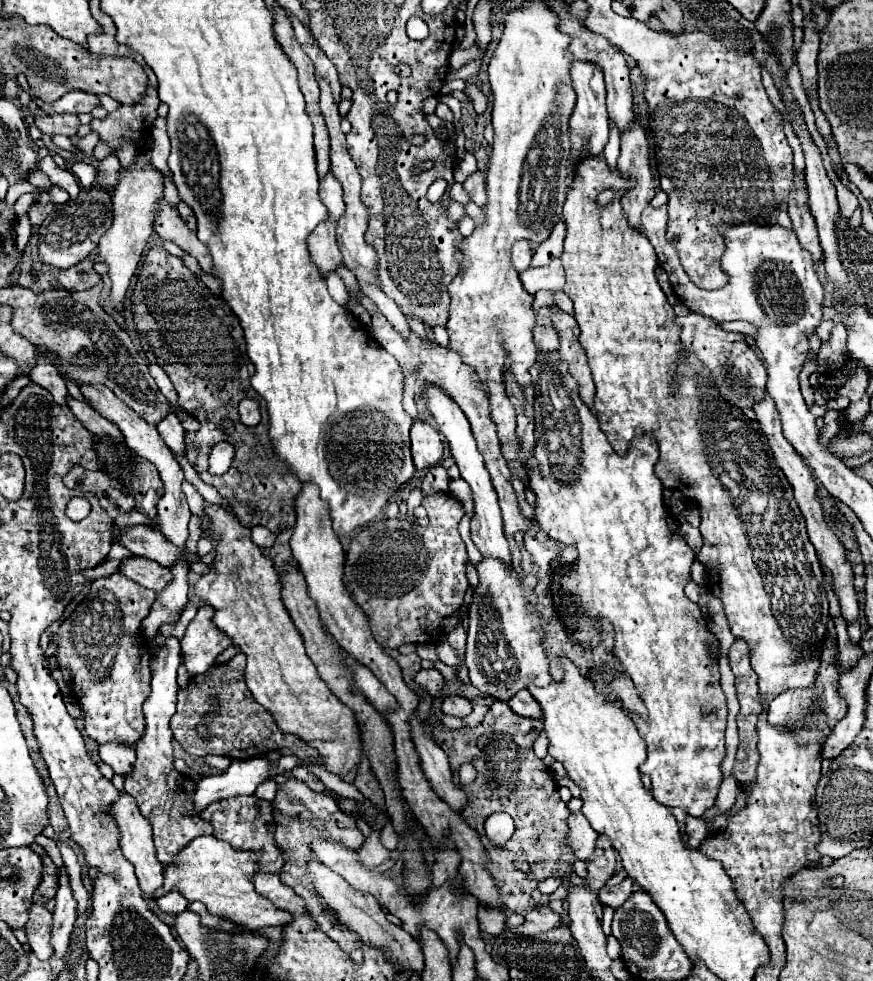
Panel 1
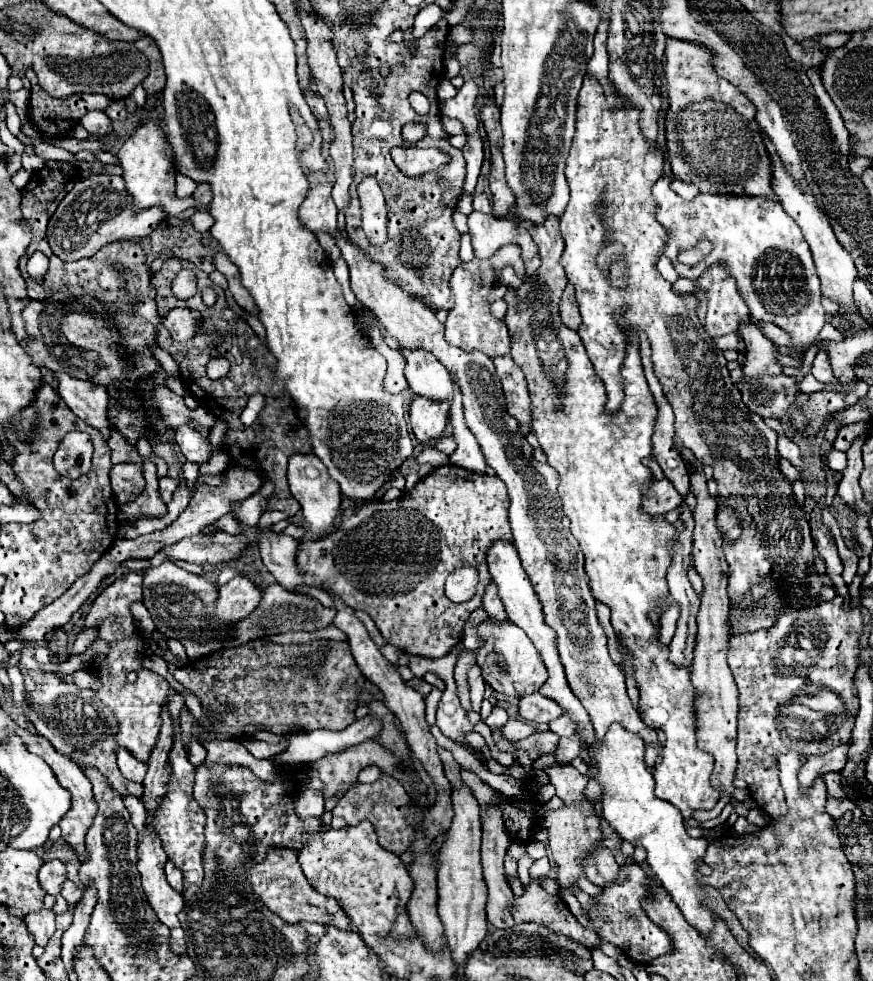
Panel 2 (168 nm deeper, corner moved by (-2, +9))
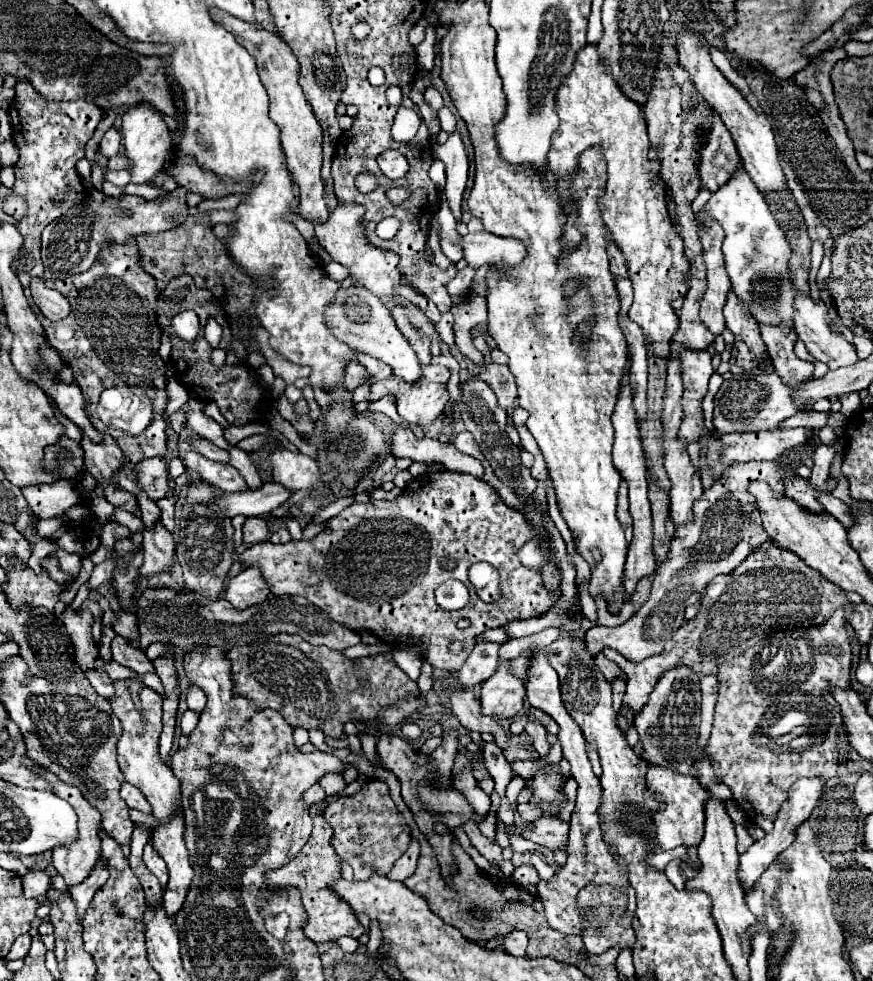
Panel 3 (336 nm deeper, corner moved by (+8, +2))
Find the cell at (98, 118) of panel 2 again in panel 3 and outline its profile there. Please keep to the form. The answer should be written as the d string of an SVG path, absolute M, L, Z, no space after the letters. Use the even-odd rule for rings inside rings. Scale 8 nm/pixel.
M110 127L104 133L104 139L100 141L100 151L104 155L118 155L118 151L120 151L120 133L118 133L116 127Z

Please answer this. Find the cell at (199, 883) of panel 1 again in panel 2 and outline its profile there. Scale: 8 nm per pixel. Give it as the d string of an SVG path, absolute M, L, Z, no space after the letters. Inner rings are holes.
M272 846L272 850L266 852L266 858L248 870L246 880L252 886L254 894L258 894L258 898L266 904L266 908L290 924L306 920L306 922L318 922L318 924L330 922L342 930L350 928L350 920L344 914L344 910L338 906L338 902L334 902L334 898L326 898L318 894L310 886L310 882L306 882L306 876L298 866L294 850L282 850Z

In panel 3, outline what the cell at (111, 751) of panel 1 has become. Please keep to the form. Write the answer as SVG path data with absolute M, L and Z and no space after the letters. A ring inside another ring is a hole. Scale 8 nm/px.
M124 783L124 785L122 785L120 797L126 801L126 805L128 805L130 809L138 809L138 811L142 811L142 813L150 813L150 811L152 811L152 807L148 805L148 801L146 801L146 797L140 793L140 789L136 789L136 787L130 785L130 783Z

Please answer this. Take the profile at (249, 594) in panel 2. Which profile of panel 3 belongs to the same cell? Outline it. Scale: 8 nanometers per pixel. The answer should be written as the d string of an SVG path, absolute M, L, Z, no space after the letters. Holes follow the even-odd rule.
M246 569L234 579L230 579L224 591L224 597L236 609L246 609L252 603L262 603L266 601L268 595L270 595L268 583L264 581L264 577L260 577L260 573L256 573L256 569Z

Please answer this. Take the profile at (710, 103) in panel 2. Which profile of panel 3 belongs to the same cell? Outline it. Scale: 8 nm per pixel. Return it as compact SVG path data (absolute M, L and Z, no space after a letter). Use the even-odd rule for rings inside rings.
M716 115L712 123L714 127L708 135L708 143L700 151L700 177L702 189L714 193L732 177L734 169L740 165L740 155L722 119Z

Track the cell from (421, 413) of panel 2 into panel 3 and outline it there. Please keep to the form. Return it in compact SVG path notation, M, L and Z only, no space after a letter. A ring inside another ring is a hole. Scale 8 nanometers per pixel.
M422 365L422 377L416 381L416 385L408 385L408 381L400 381L398 377L386 377L380 383L376 383L376 391L384 391L380 397L386 393L394 393L398 399L398 413L400 417L410 423L410 425L430 425L442 411L446 401L450 399L446 383L450 379L450 371L442 365Z

